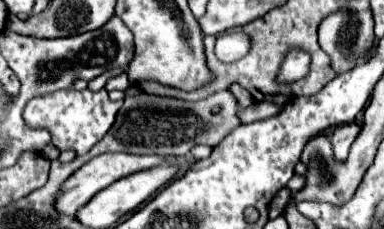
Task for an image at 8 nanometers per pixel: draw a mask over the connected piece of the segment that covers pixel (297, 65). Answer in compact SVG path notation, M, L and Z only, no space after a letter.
M291 50L279 70L279 82L293 82L309 72L309 56L301 50Z

